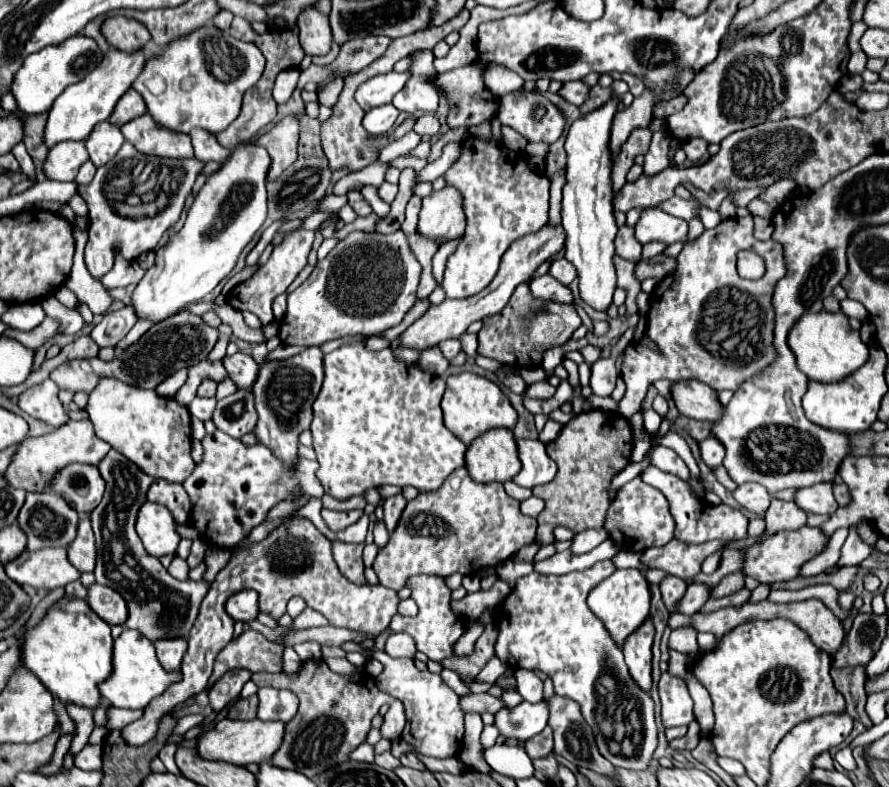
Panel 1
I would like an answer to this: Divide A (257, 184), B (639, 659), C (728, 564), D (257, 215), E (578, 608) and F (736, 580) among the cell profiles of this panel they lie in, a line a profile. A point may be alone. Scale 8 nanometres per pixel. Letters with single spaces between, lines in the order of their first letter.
A D
B
C
E
F

